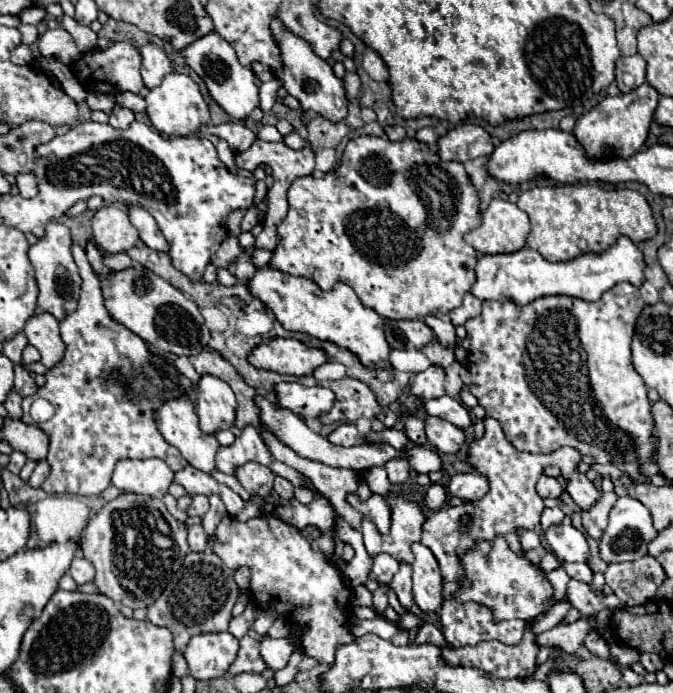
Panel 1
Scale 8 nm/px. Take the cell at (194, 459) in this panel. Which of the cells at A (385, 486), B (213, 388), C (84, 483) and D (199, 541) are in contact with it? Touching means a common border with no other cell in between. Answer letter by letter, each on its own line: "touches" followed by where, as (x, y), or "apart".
A: apart
B: touches (198, 421)
C: touches (160, 430)
D: apart

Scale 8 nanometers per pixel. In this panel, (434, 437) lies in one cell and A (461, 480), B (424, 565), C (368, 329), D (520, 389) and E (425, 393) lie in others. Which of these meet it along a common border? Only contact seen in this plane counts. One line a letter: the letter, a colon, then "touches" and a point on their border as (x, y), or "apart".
A: apart
B: apart
C: apart
D: apart
E: apart

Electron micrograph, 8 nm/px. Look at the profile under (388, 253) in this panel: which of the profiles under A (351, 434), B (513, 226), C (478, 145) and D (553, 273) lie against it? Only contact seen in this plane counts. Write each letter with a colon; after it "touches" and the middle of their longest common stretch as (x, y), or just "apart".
A: apart
B: touches (470, 230)
C: touches (446, 160)
D: touches (475, 272)

